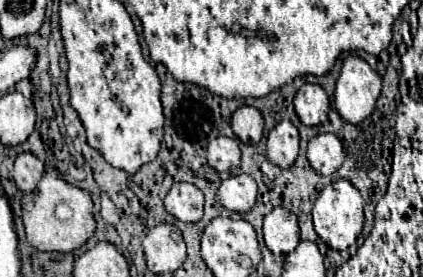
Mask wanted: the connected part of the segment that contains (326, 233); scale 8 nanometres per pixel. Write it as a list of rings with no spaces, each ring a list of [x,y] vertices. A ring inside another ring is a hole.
[[[338,179],[320,191],[312,207],[312,219],[314,231],[330,249],[346,251],[356,243],[358,235],[364,229],[364,199],[360,197],[360,191],[352,183],[348,183],[346,179]]]

